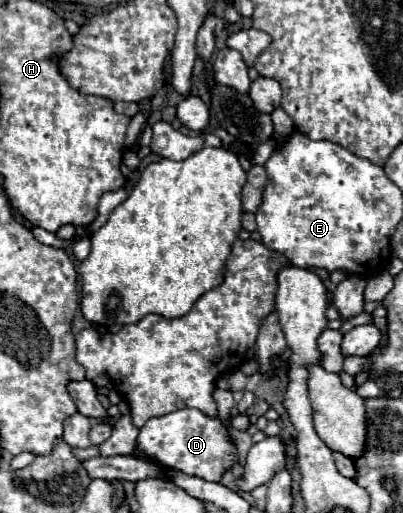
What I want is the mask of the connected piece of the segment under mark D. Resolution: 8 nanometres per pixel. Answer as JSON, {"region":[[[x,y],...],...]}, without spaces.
{"region":[[[196,408],[174,410],[148,420],[148,424],[140,428],[138,448],[164,466],[172,466],[184,474],[198,476],[208,482],[220,482],[222,476],[238,462],[238,448],[226,424],[220,418],[206,416]]]}

